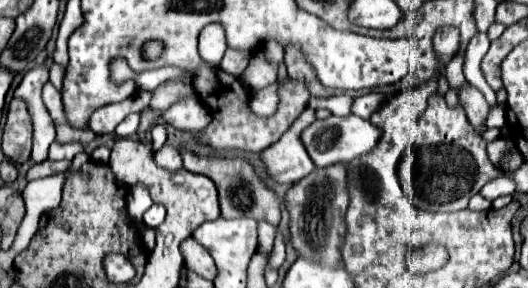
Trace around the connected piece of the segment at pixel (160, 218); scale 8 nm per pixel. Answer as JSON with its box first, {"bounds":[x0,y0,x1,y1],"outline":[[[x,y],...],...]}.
{"bounds":[142,204,166,228],"outline":[[[152,204],[150,210],[144,212],[144,218],[142,222],[148,226],[148,228],[156,228],[158,224],[162,224],[166,218],[166,210],[160,206],[160,204]]]}

